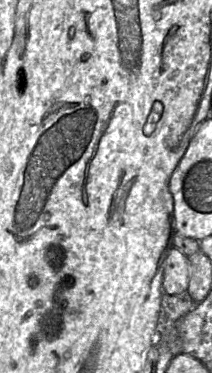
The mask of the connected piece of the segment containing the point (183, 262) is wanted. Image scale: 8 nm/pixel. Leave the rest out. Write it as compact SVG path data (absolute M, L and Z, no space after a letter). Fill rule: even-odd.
M174 246L166 257L162 283L163 293L181 294L187 291L189 280L189 258Z

